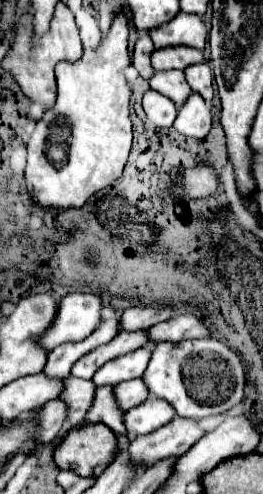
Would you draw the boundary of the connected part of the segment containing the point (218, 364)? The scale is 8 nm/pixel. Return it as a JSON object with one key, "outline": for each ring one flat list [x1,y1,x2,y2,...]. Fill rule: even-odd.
{"outline":[[190,339,178,345,162,343,152,351,148,369,142,375,150,395,168,401,180,417,202,419,210,415,220,415,242,401,244,395,244,369,238,355,216,339],[186,369,186,383,184,383]]}

